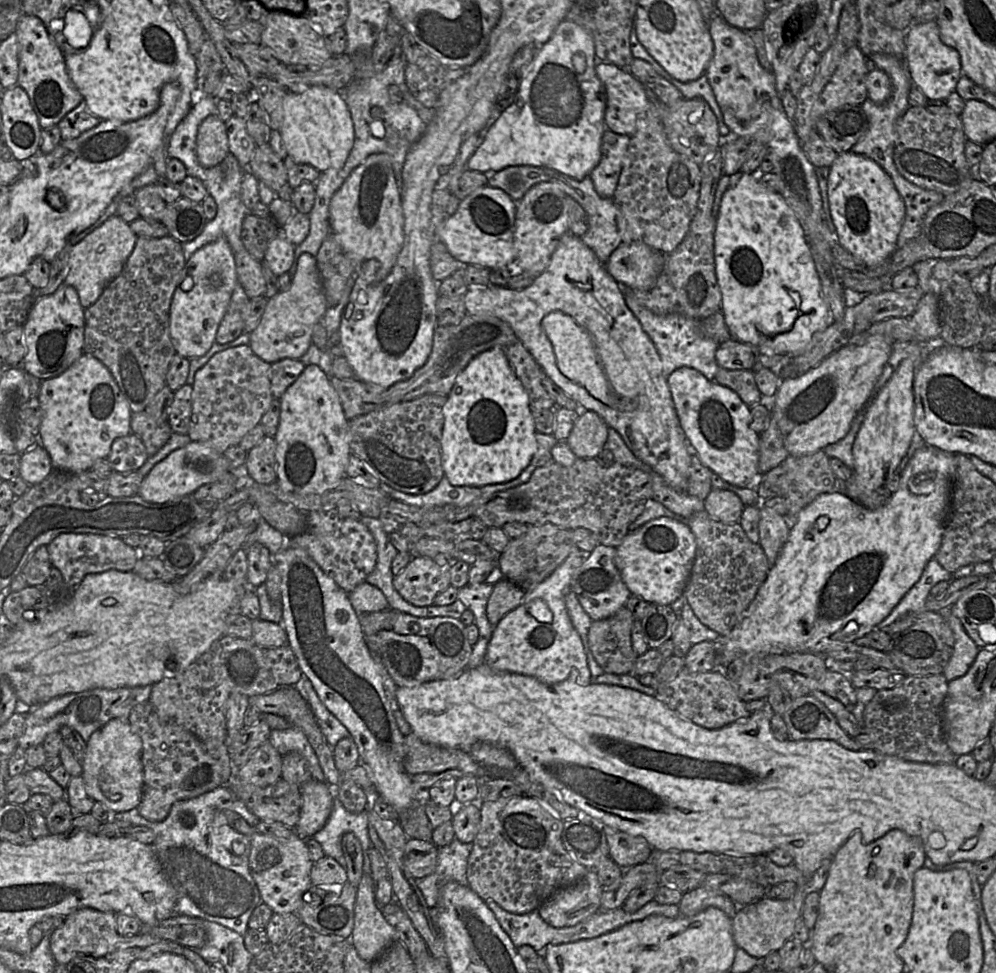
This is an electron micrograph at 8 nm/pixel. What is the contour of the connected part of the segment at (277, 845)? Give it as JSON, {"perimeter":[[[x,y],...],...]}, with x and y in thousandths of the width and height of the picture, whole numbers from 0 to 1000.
{"perimeter":[[[256,853],[251,858],[251,865],[250,892],[263,928],[277,939],[298,939],[305,920],[314,912],[311,896],[315,886],[310,881],[307,863],[299,858],[278,861]]]}

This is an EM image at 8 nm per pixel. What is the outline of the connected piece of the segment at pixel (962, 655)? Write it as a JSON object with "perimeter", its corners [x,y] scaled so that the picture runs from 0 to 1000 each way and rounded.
{"perimeter":[[[955,624],[948,625],[943,630],[951,637],[959,657],[956,674],[947,690],[947,694],[953,701],[971,692],[984,666],[971,652],[965,638],[956,631]]]}

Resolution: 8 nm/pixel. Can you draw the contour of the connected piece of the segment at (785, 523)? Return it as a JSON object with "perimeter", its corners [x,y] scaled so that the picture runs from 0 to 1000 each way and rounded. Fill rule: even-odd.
{"perimeter":[[[763,519],[762,559],[775,582],[793,548],[793,534],[775,522]]]}

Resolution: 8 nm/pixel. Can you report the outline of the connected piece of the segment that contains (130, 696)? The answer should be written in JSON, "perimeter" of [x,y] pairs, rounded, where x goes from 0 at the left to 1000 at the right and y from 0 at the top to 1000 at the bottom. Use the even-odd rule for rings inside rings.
{"perimeter":[[[153,704],[138,706],[121,706],[117,708],[96,707],[79,712],[69,712],[50,718],[48,721],[34,727],[25,735],[25,751],[19,760],[18,767],[28,770],[42,765],[46,756],[68,746],[77,751],[85,763],[91,754],[114,738],[129,740],[132,730],[151,717]]]}

